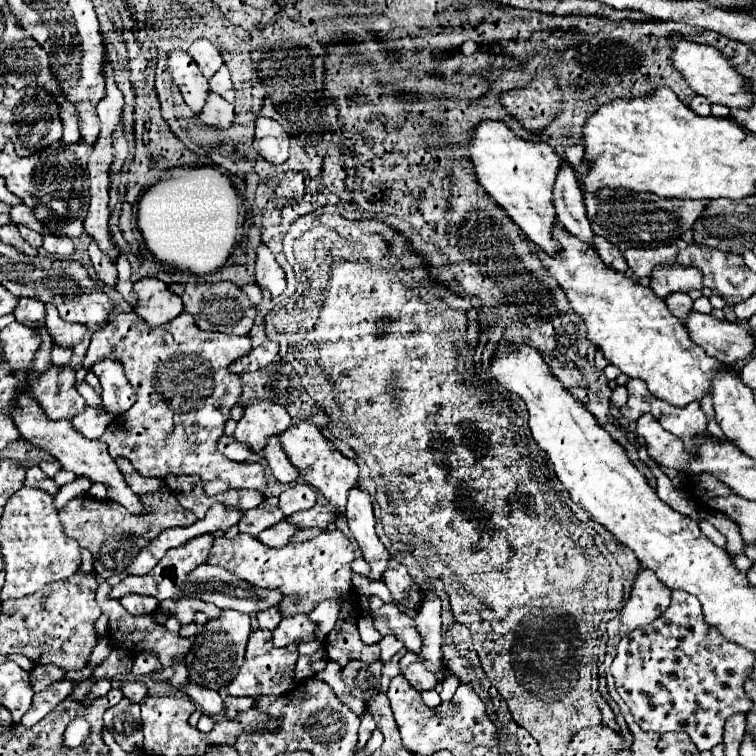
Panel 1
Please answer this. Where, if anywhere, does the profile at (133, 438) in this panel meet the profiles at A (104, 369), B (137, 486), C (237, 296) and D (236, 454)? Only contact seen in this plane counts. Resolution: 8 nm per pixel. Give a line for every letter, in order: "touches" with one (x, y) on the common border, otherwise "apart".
A: touches (127, 380)
B: touches (137, 471)
C: touches (210, 330)
D: touches (226, 456)

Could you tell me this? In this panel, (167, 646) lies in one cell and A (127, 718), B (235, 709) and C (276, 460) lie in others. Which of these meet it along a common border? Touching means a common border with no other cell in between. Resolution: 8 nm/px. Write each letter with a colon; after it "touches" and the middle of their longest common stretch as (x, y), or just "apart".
A: apart
B: apart
C: apart

